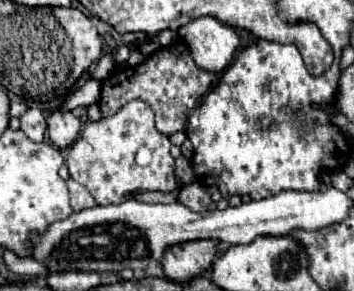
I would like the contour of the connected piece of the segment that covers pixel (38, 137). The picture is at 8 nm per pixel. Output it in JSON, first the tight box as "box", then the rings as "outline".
{"box":[22,108,46,142],"outline":[[[38,108],[28,110],[22,118],[22,132],[32,140],[32,142],[42,142],[44,140],[44,132],[46,132],[46,118],[42,116],[42,112]]]}

